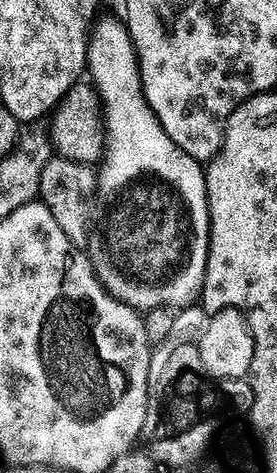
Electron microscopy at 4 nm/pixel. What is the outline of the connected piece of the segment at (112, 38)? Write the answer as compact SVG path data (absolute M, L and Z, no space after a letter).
M115 17L98 18L87 46L87 69L89 77L91 73L93 88L103 103L107 131L105 152L97 169L97 193L107 204L107 226L99 241L90 242L91 264L105 288L134 309L146 311L158 305L186 306L203 292L209 255L211 224L204 166L185 155L185 151L165 135L157 115L149 107L139 78L139 60L135 57L127 26L120 18L119 21Z

